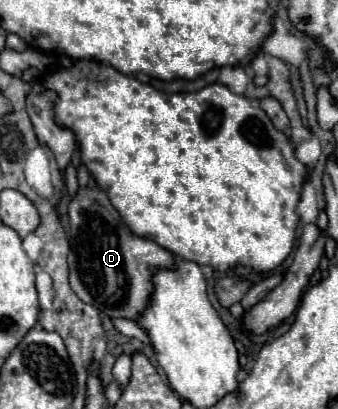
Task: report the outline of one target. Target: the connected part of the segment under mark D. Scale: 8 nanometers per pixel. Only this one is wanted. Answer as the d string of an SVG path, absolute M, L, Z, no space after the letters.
M96 186L80 188L68 206L70 214L70 286L78 298L96 306L108 318L138 320L154 284L150 284L150 268L170 268L174 256L148 238L140 238L128 230L108 196Z

